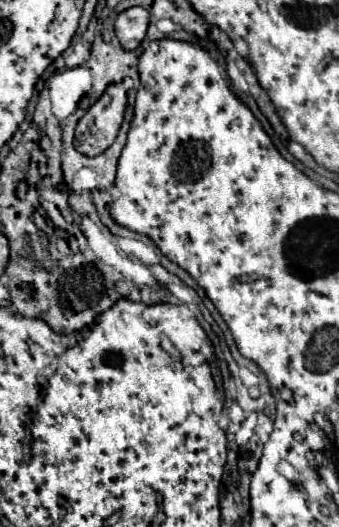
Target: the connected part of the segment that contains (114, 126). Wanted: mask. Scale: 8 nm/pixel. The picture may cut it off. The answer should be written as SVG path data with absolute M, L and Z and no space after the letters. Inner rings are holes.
M109 84L103 96L85 112L75 130L75 148L85 156L105 152L117 138L127 106L127 92L121 84Z

